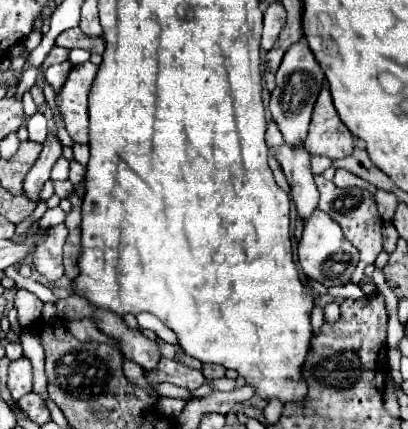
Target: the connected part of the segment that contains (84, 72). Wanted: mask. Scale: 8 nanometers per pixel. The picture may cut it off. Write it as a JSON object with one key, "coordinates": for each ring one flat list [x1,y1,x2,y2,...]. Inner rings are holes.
{"coordinates":[[84,62,74,66,66,84,60,90,60,108,66,122,66,130,74,142,88,142,88,90,94,82,98,66]]}

